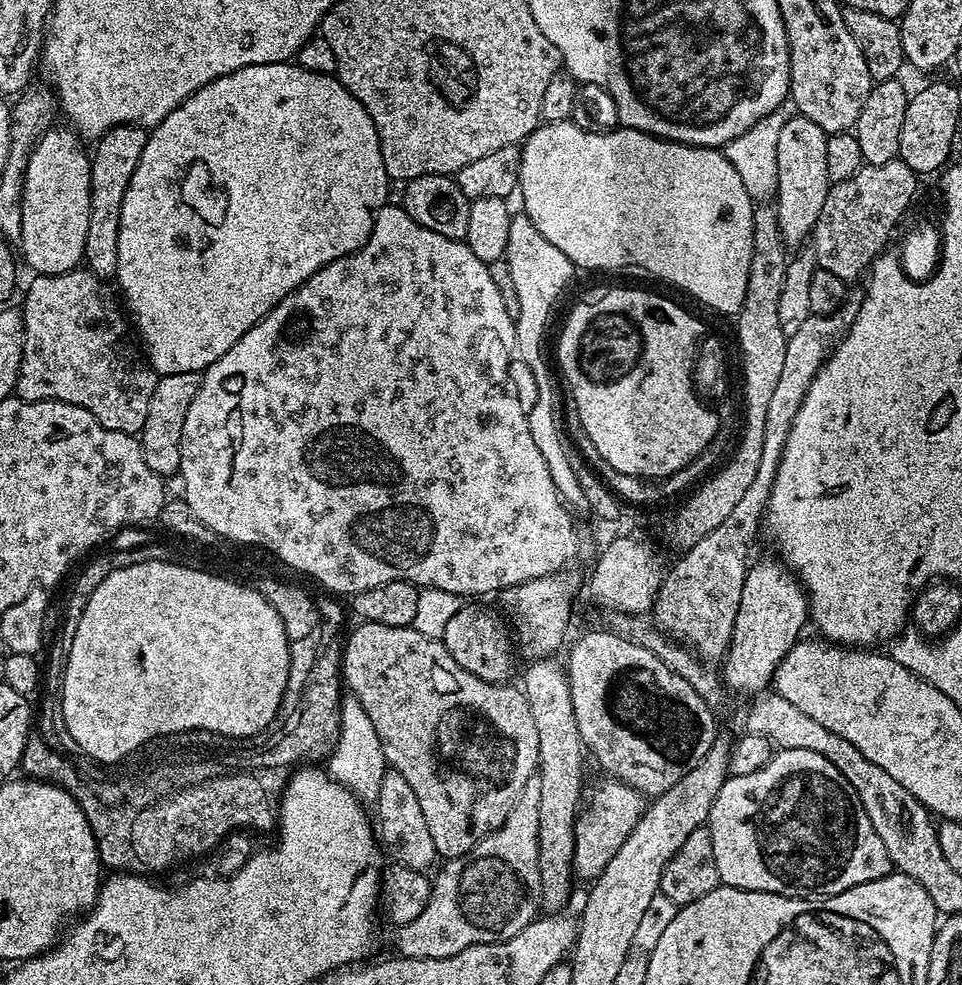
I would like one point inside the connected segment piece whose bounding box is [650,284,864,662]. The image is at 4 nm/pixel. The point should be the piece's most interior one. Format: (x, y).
(697, 602)

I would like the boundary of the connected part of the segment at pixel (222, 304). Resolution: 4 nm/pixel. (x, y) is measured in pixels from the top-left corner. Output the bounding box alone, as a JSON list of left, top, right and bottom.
[114,62,389,377]

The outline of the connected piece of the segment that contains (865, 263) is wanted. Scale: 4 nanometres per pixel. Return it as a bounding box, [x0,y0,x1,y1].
[810,158,918,282]

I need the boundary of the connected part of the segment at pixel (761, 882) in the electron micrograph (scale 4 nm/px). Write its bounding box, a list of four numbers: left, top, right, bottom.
[706,748,893,898]

